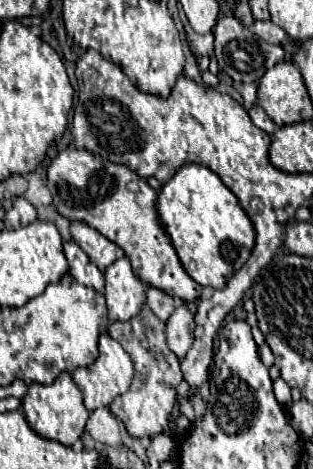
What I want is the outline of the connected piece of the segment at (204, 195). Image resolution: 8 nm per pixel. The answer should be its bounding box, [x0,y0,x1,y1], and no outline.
[157,163,255,289]

